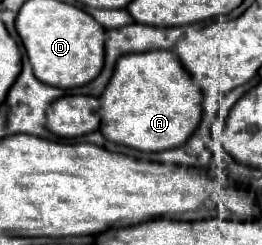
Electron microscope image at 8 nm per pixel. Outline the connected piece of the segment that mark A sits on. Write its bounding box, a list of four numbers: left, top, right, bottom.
[100,50,202,152]

